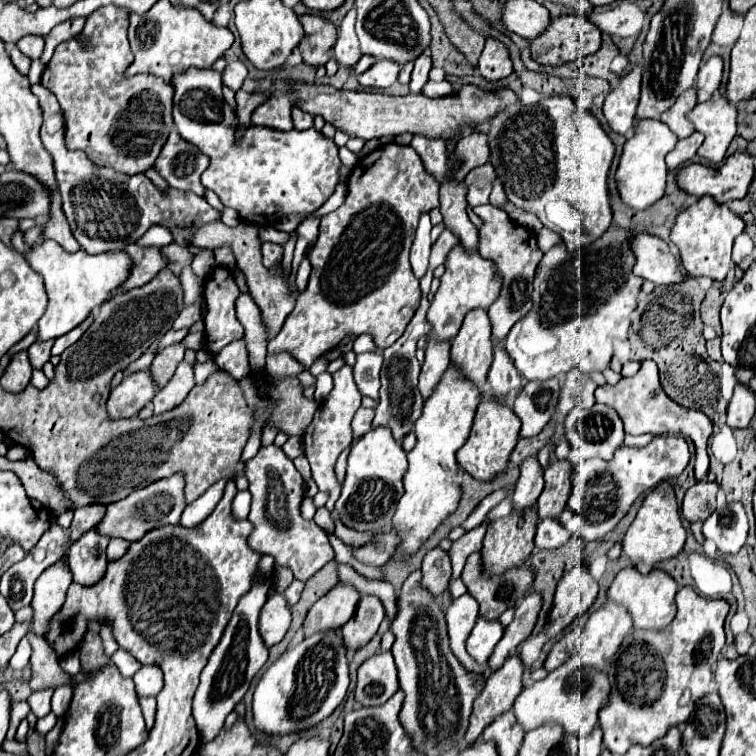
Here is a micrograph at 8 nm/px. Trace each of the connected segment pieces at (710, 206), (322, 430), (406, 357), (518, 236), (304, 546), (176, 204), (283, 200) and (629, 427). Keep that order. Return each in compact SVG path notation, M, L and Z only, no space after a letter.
M699 198L693 206L685 208L671 230L671 242L679 248L683 268L689 276L709 276L713 280L725 280L731 266L733 240L743 232L743 220L733 214L727 204L717 204L713 198Z
M343 366L341 370L337 370L333 374L333 390L323 400L323 404L317 408L313 422L309 424L307 432L303 434L305 456L309 460L313 480L317 482L321 492L329 494L329 502L327 502L329 512L333 512L333 506L341 494L341 484L335 476L335 462L337 462L339 454L347 446L351 446L351 440L353 440L351 438L351 420L353 420L359 406L361 406L361 394L359 394L359 390L355 390L355 382L351 378L351 366Z
M443 228L443 232L441 232L441 236L439 236L439 240L435 242L435 246L433 246L433 252L431 252L431 262L429 262L429 272L427 272L427 276L421 280L421 304L419 304L419 308L417 308L417 314L413 316L413 320L409 322L409 326L407 326L407 330L403 332L403 336L393 344L393 346L389 346L387 350L383 350L383 356L385 356L385 362L383 362L383 378L381 378L381 400L379 400L379 404L377 404L377 410L375 410L375 418L373 418L373 428L379 428L379 426L387 426L387 428L391 428L391 432L393 432L393 438L397 440L397 442L401 442L413 428L415 428L415 422L419 420L419 416L421 416L421 408L423 408L423 396L421 396L421 392L419 392L419 388L417 388L417 378L419 378L419 372L421 372L421 364L417 362L417 358L415 358L415 344L417 344L417 340L421 338L421 336L425 336L427 332L429 332L429 328L431 328L431 324L427 322L427 318L425 318L425 312L427 312L427 308L429 308L429 300L427 300L427 296L429 296L429 286L431 286L431 280L433 280L433 268L435 266L439 266L439 264L443 264L445 262L445 258L447 258L447 254L449 254L449 250L453 248L453 246L457 246L459 244L459 240L457 240L457 236L453 234L453 232L449 232L449 230L445 230Z
M485 204L485 206L473 208L473 212L479 218L483 218L483 226L479 228L479 248L477 250L483 258L493 260L497 264L501 276L503 276L501 294L487 310L491 324L493 324L493 336L491 338L493 338L493 342L503 342L503 338L507 338L511 326L517 320L521 320L533 306L533 302L531 302L533 278L535 278L535 268L537 268L539 260L543 258L543 252L537 246L535 232L511 222L503 210L499 210L491 204Z
M271 444L271 446L261 448L257 452L257 456L253 458L253 464L247 464L245 478L249 480L249 492L253 494L251 512L249 512L249 522L253 524L253 532L251 532L249 540L247 540L249 548L255 550L257 554L273 556L277 564L289 566L297 580L307 582L327 562L333 560L333 548L329 544L327 534L323 534L323 530L319 530L319 526L315 526L313 520L303 520L301 514L299 514L299 506L301 506L301 500L303 500L303 488L301 488L303 486L303 478L301 478L301 474L295 470L293 462L283 454L283 450Z
M33 84L31 92L39 98L43 110L41 138L55 160L55 178L63 198L63 214L81 248L89 254L123 250L123 246L133 242L133 234L145 234L151 224L163 224L175 238L173 244L163 248L163 254L167 254L169 260L167 268L175 274L181 274L183 266L191 264L193 260L193 254L189 252L189 238L193 238L199 226L219 220L221 214L197 194L183 194L181 190L171 188L167 192L159 192L145 174L127 176L113 168L101 168L91 164L83 152L69 150L65 146L65 124L57 98L41 84Z
M187 70L183 74L175 74L171 78L171 86L175 90L173 94L173 122L177 126L179 136L197 146L203 154L211 158L209 168L203 172L201 184L207 190L213 190L223 206L229 206L239 212L243 222L251 222L257 226L275 224L279 216L291 216L299 212L315 212L333 192L339 184L339 150L333 144L333 140L325 138L315 128L297 132L297 130L271 130L265 126L249 126L241 138L235 136L235 128L239 126L237 114L233 108L223 100L221 94L221 74L215 70Z
M643 362L639 372L631 378L621 378L615 386L603 384L595 390L595 398L601 404L611 406L617 410L619 418L623 420L625 434L659 434L659 420L663 420L663 434L677 434L683 438L691 438L695 444L695 480L703 480L703 476L709 472L709 456L707 456L707 438L711 436L711 420L699 412L699 410L685 410L677 402L671 402L667 394L663 394L663 388L659 384L659 374L655 362Z

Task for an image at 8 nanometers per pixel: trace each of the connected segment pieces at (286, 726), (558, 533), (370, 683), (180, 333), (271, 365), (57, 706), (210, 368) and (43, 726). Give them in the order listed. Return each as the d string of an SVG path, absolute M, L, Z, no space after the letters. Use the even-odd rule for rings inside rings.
M325 630L307 636L301 640L297 646L285 650L261 676L255 694L253 694L253 716L255 716L255 726L257 730L265 734L291 734L291 732L301 732L329 714L343 702L347 688L349 688L349 662L347 662L347 650L343 644L343 634L339 630Z
M545 518L537 524L537 536L535 546L537 548L559 548L569 540L569 532L565 526L559 524L555 518Z
M379 652L361 664L355 700L361 706L375 706L387 702L399 690L397 666L391 652Z
M181 328L181 330L169 330L161 340L159 340L159 350L161 348L165 348L165 346L169 346L169 344L175 344L175 342L181 342L185 336L189 334L189 328Z
M281 352L281 354L271 354L267 356L267 366L265 366L267 374L271 376L297 376L301 374L305 368L287 352Z
M57 686L57 688L53 690L53 700L51 700L51 704L53 704L53 712L55 712L59 718L61 718L61 716L65 714L65 710L69 708L71 696L73 696L73 688L71 688L71 686Z
M214 359L208 360L205 363L202 364L195 364L197 366L194 366L194 377L196 384L204 384L205 380L211 375L213 372L217 372L219 370L218 366L213 366L217 365Z
M51 712L51 714L47 714L47 718L37 720L37 724L35 724L35 732L37 732L39 736L45 736L55 724L57 724L57 716Z

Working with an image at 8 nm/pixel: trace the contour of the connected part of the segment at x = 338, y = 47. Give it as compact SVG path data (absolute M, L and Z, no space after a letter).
M351 8L339 28L339 38L335 44L335 60L339 66L355 68L361 56L363 54L359 48L359 38L355 34L355 8Z

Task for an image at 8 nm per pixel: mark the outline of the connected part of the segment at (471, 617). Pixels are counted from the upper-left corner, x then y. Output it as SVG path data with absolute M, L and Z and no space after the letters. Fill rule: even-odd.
M463 594L461 598L457 598L445 612L447 618L447 630L449 630L449 640L451 640L451 650L457 654L459 662L475 674L482 674L485 667L477 664L465 650L465 640L469 638L475 622L477 622L477 614L479 614L479 606L473 598L469 598L469 594Z

